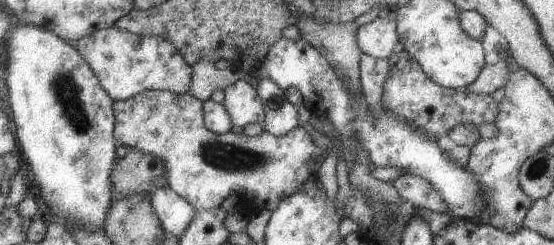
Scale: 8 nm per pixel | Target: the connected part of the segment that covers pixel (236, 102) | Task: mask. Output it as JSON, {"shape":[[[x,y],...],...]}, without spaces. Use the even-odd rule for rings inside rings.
{"shape":[[[236,81],[224,87],[223,107],[233,125],[243,128],[249,123],[262,123],[265,118],[261,97],[246,81]]]}

